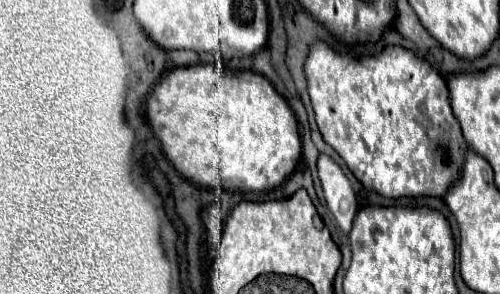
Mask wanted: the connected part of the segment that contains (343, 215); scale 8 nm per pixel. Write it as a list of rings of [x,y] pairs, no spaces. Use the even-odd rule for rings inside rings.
[[[321,155],[317,169],[319,169],[319,179],[321,179],[321,185],[325,191],[327,205],[331,209],[337,225],[341,227],[341,231],[347,235],[351,231],[353,217],[357,213],[357,199],[355,199],[353,187],[349,183],[349,179],[345,177],[343,169],[331,157]]]

